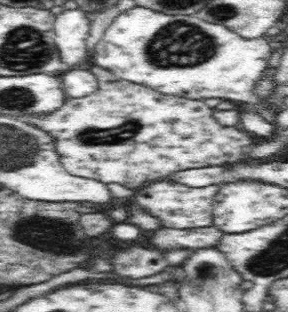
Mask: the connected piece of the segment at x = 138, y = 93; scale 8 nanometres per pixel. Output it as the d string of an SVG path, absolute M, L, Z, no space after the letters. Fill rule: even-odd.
M99 68L96 78L99 89L84 98L68 98L67 103L53 114L21 116L37 128L45 129L56 139L56 149L65 170L73 176L98 180L105 184L117 183L127 188L161 181L169 173L211 166L224 162L239 163L244 154L257 142L250 132L239 126L221 126L207 104L175 96L155 94L146 87L117 79L113 73Z

